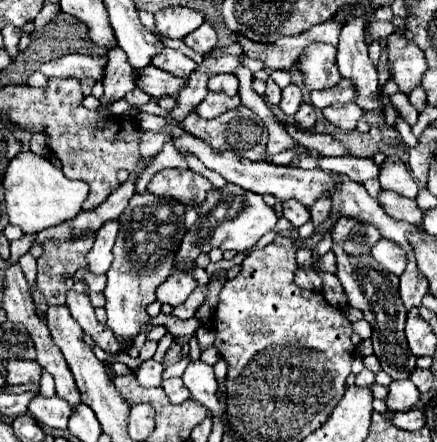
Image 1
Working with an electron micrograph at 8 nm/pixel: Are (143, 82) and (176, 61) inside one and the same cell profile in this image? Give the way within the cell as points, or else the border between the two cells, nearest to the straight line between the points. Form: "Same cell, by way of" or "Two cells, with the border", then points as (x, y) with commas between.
Two cells, with the border (151, 65), (155, 66), (156, 68), (159, 68), (161, 71), (168, 72), (169, 75), (177, 76), (177, 79), (187, 79)

